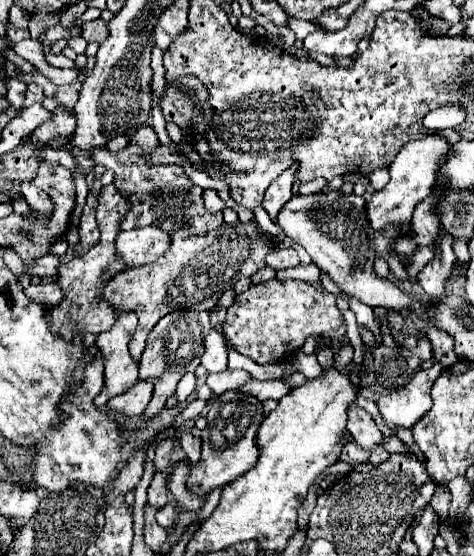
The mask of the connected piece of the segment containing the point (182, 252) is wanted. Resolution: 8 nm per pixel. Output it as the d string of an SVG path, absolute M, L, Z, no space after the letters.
M255 220L247 224L223 224L219 230L201 236L191 234L191 228L177 230L171 234L171 248L153 264L145 264L145 268L125 270L107 282L103 298L109 300L109 304L119 314L133 310L139 316L139 326L129 342L131 356L137 362L145 350L147 334L165 314L173 310L211 310L223 292L231 290L237 280L251 278L257 270L267 266L265 256L277 248L277 240L265 232L257 234L257 230L259 226Z

